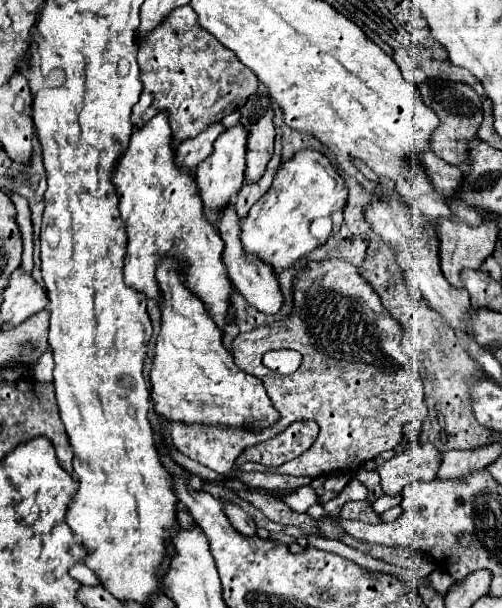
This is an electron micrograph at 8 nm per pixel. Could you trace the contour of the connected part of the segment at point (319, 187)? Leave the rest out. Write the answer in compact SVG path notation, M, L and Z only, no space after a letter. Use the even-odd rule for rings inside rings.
M299 150L291 160L279 166L269 192L249 210L249 216L241 222L241 242L247 252L259 256L265 264L275 270L293 266L303 254L315 250L334 236L343 222L343 208L347 204L347 184L337 174L327 156L317 150Z

